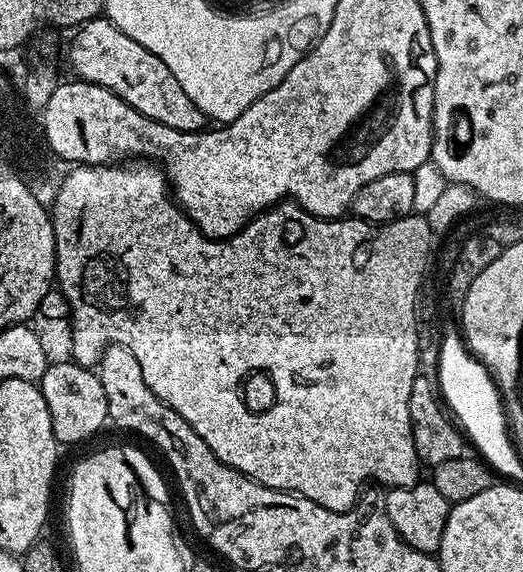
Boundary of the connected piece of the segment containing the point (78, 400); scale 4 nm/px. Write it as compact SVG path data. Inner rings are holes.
M71 359L49 363L38 381L38 387L42 398L46 398L46 410L50 410L57 445L80 444L90 439L103 424L109 423L106 390L102 390L100 377L92 368L83 368Z

